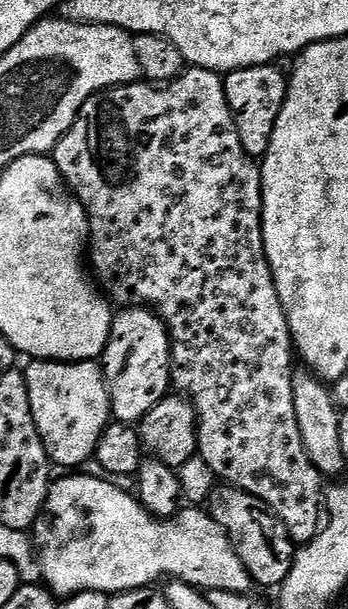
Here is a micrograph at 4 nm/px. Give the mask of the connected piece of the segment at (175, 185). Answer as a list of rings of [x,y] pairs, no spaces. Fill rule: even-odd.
[[[190,68],[173,82],[165,84],[139,80],[127,86],[99,90],[80,108],[72,128],[54,147],[52,157],[70,192],[81,200],[86,215],[90,217],[88,262],[97,285],[111,303],[119,302],[119,307],[144,306],[153,310],[161,316],[166,331],[170,333],[170,381],[175,391],[188,396],[194,404],[198,417],[197,457],[212,468],[215,479],[264,500],[264,504],[288,528],[295,543],[313,541],[324,526],[324,475],[310,463],[308,452],[304,452],[304,440],[300,440],[296,400],[292,400],[296,351],[294,341],[290,339],[286,313],[276,292],[274,274],[266,259],[262,235],[262,172],[259,163],[250,158],[248,152],[244,152],[244,144],[240,144],[240,132],[236,132],[234,117],[228,108],[223,75],[216,70]]]

